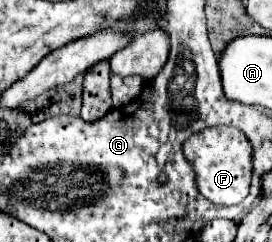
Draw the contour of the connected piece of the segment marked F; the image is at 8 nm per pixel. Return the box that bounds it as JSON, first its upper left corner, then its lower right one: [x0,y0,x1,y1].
[183,126,253,206]

